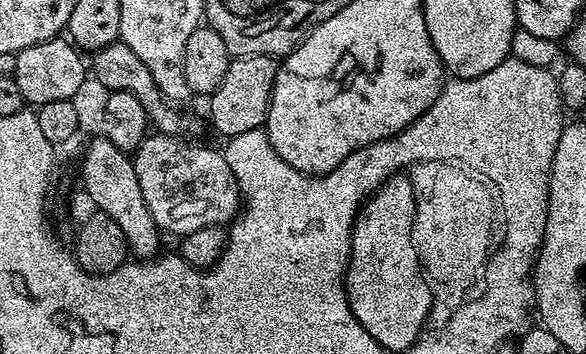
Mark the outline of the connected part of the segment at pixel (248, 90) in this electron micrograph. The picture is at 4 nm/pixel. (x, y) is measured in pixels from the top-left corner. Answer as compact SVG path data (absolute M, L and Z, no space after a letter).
M237 56L232 59L226 70L226 78L222 78L222 86L218 86L207 101L208 116L213 126L221 132L221 137L265 127L277 67L277 61L270 56Z

